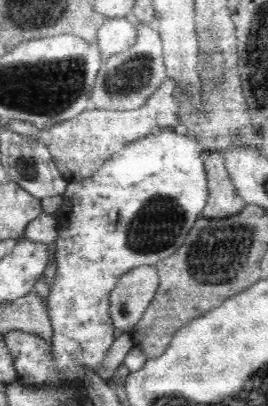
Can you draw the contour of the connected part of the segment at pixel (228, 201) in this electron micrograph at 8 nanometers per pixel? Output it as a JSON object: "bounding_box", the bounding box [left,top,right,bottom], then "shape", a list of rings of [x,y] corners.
{"bounding_box":[201,151,246,219],"shape":[[[203,151],[201,157],[205,165],[209,191],[207,206],[202,211],[202,217],[225,219],[241,213],[241,209],[245,209],[246,204],[237,194],[235,184],[227,172],[223,153]]]}

